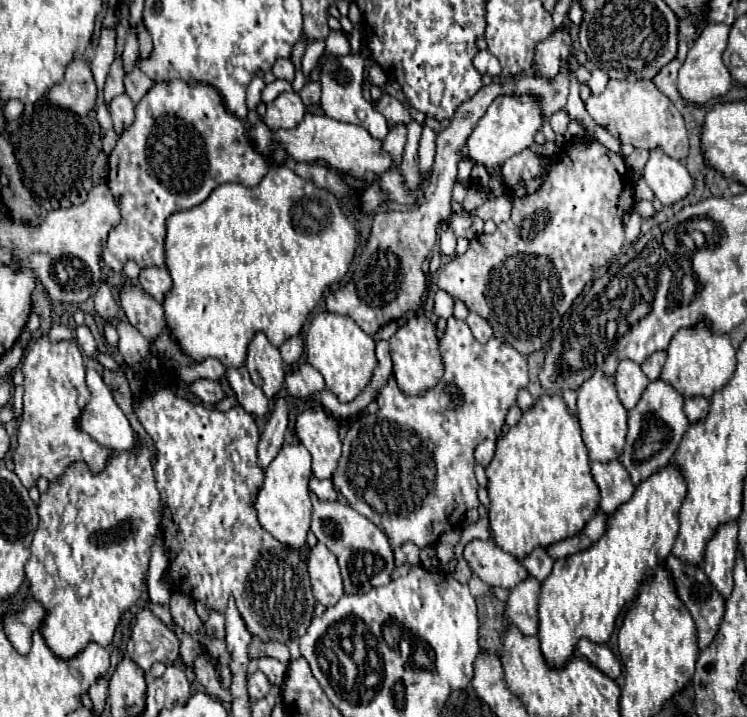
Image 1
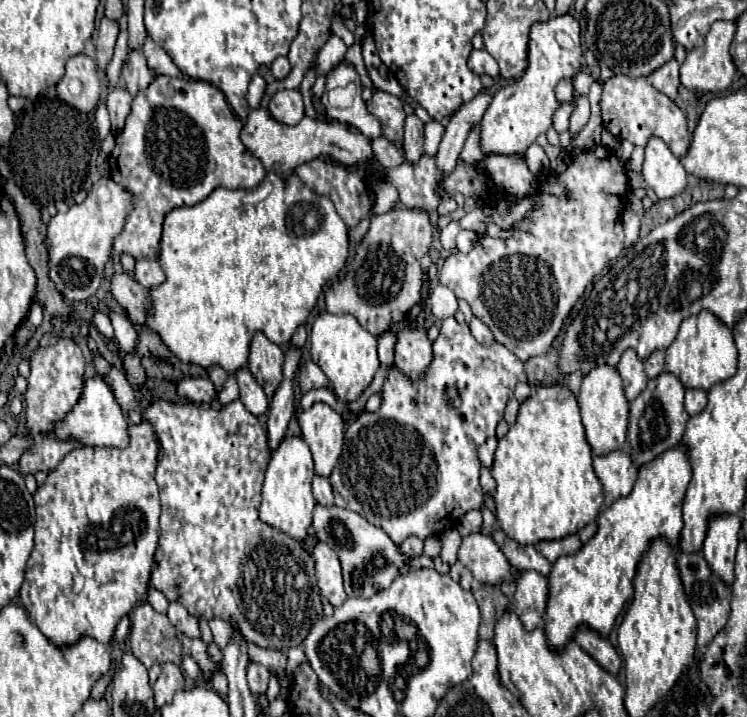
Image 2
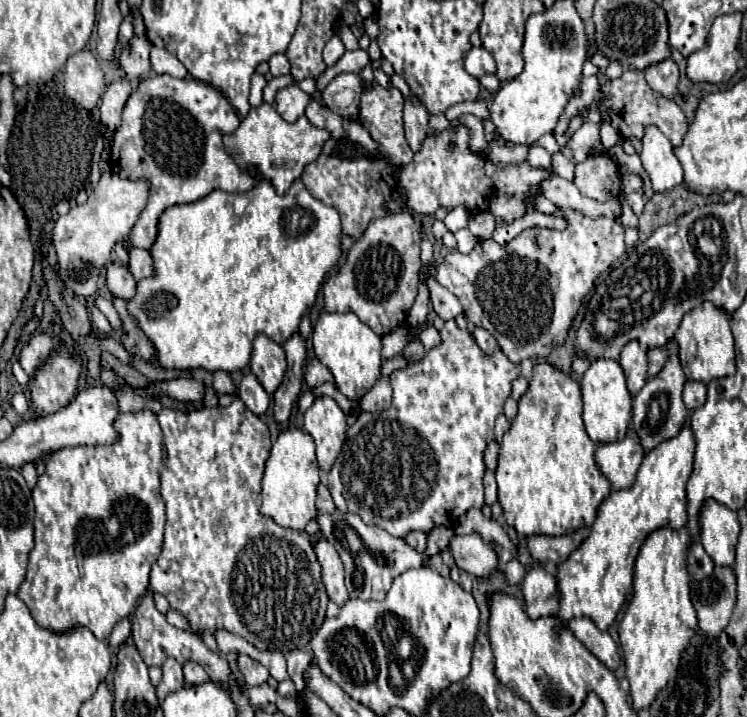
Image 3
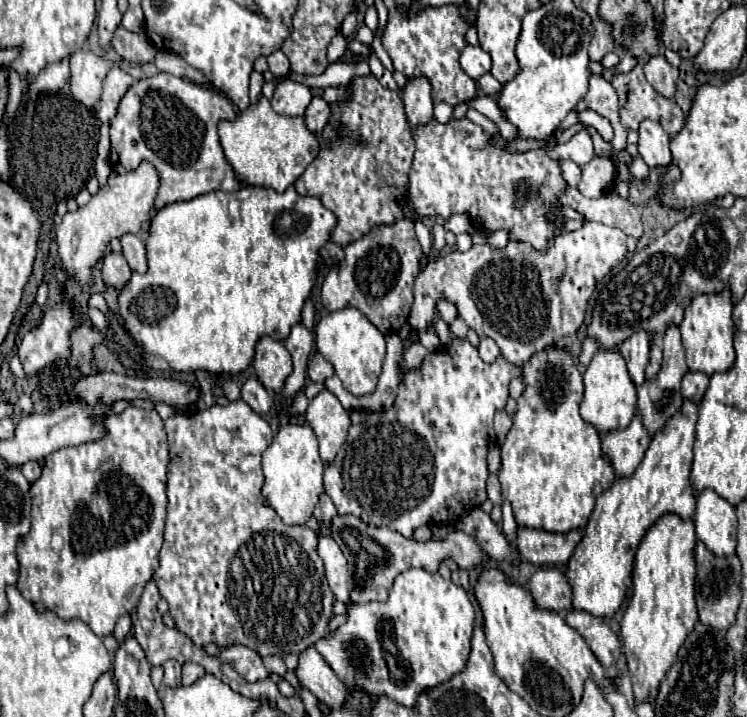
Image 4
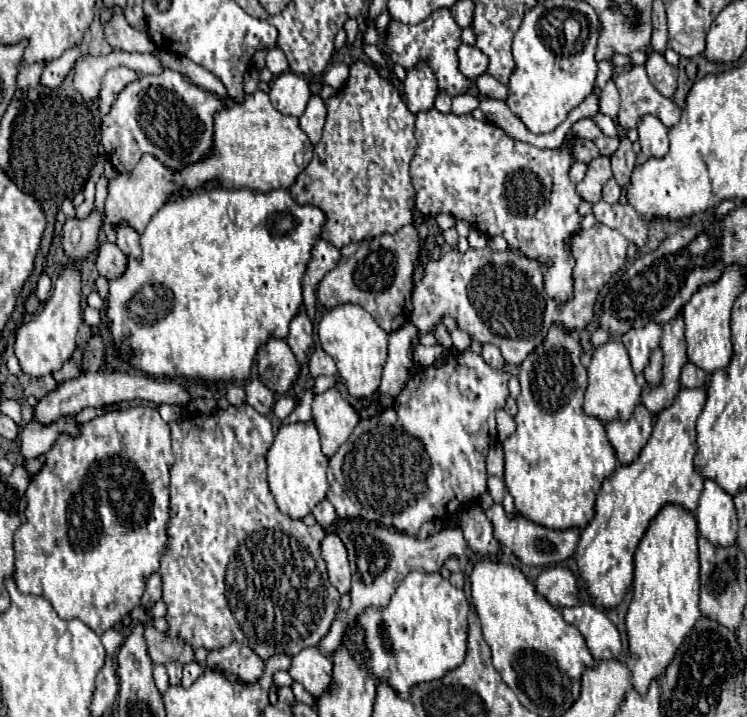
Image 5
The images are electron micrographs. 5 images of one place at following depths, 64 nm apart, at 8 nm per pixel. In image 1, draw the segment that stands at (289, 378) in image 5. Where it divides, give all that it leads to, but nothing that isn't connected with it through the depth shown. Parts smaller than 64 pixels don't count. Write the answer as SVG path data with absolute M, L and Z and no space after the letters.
M258 332L250 346L248 346L248 358L246 358L246 368L252 376L252 382L262 388L266 398L276 398L282 384L284 384L284 362L276 346L268 342L268 338Z

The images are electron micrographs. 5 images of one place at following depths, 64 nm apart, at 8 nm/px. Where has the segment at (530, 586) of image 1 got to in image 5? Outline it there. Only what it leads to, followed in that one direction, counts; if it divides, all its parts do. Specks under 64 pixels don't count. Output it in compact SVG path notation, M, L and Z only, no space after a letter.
M566 566L546 568L534 584L536 584L538 592L552 606L564 608L564 606L574 606L582 600L582 592L580 592L576 574Z

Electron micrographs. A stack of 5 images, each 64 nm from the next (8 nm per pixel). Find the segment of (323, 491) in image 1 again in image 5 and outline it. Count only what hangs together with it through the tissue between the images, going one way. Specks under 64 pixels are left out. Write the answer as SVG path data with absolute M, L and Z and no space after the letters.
M322 500L320 504L316 504L314 510L312 510L312 514L314 514L316 522L318 522L320 526L324 526L324 528L330 528L330 526L336 522L334 506L332 506L328 500Z

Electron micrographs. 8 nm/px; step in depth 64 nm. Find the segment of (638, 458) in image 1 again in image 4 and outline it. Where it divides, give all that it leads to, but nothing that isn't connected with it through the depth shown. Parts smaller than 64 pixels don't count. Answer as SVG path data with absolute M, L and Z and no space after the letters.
M672 324L672 328L668 328L662 336L662 350L664 350L664 362L662 368L656 376L656 380L646 380L640 388L638 388L638 412L642 414L644 426L648 428L650 436L654 436L664 422L678 412L678 408L682 406L682 392L680 392L680 382L682 376L686 374L688 366L684 360L684 346L682 346L682 338L680 338L680 328Z

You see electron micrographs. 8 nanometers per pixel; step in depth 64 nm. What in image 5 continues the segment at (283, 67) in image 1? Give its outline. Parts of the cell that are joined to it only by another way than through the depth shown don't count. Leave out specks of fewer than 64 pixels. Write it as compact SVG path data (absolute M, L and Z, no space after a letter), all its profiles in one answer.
M274 46L274 48L266 54L266 68L268 68L274 76L284 74L284 72L290 70L290 68L288 68L288 60L286 60L286 56L284 56L284 52L282 52L280 48Z

